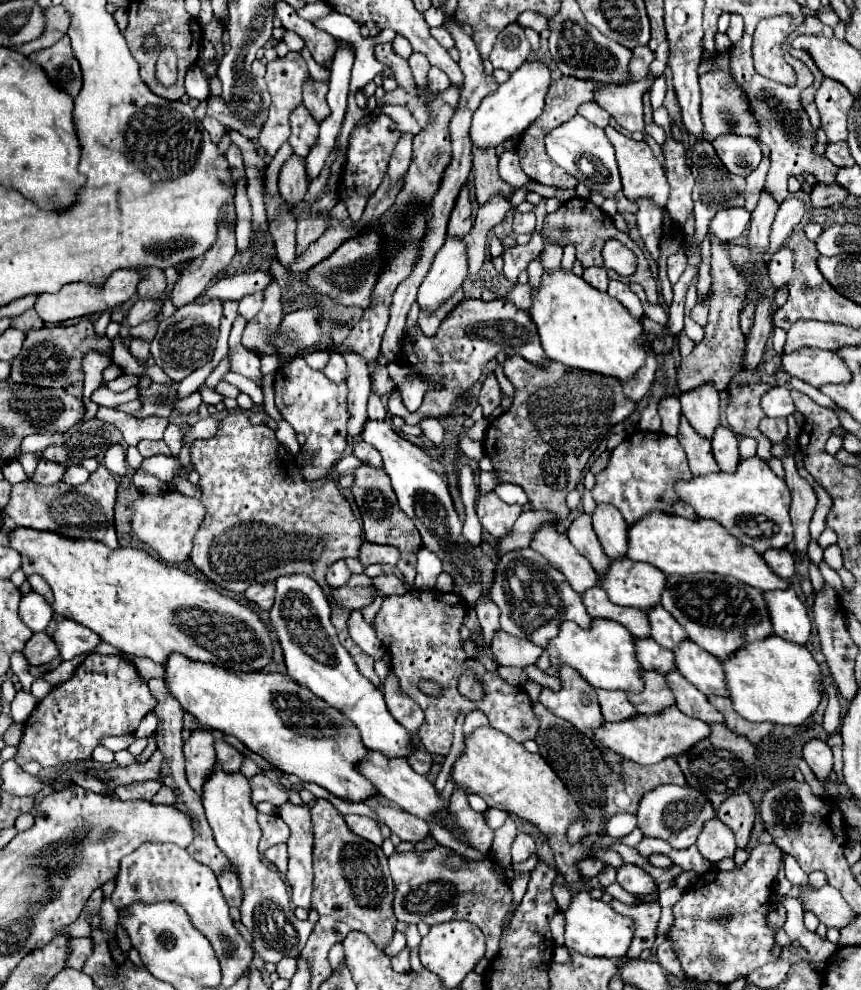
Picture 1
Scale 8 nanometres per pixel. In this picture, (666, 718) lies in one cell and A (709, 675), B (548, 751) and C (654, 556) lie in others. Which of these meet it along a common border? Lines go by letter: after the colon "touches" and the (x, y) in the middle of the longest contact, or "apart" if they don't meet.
A: apart
B: touches (648, 765)
C: apart

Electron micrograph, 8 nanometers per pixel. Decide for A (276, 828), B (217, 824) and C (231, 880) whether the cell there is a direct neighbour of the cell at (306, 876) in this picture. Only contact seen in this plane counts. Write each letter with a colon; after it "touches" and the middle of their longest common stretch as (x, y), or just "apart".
A: touches (285, 824)
B: touches (289, 894)
C: apart

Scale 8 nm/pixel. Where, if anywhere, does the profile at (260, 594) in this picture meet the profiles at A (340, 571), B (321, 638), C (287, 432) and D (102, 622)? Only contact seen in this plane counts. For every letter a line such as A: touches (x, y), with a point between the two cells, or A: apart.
A: apart
B: touches (274, 596)
C: apart
D: touches (253, 605)

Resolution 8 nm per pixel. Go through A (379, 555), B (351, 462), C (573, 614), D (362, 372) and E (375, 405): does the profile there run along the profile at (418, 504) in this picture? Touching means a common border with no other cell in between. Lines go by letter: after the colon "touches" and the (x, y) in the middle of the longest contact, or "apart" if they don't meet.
A: apart
B: apart
C: touches (493, 578)
D: touches (364, 426)
E: touches (378, 420)

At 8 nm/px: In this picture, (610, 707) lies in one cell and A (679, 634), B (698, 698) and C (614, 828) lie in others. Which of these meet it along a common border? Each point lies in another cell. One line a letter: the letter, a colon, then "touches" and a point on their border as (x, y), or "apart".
A: apart
B: apart
C: apart

